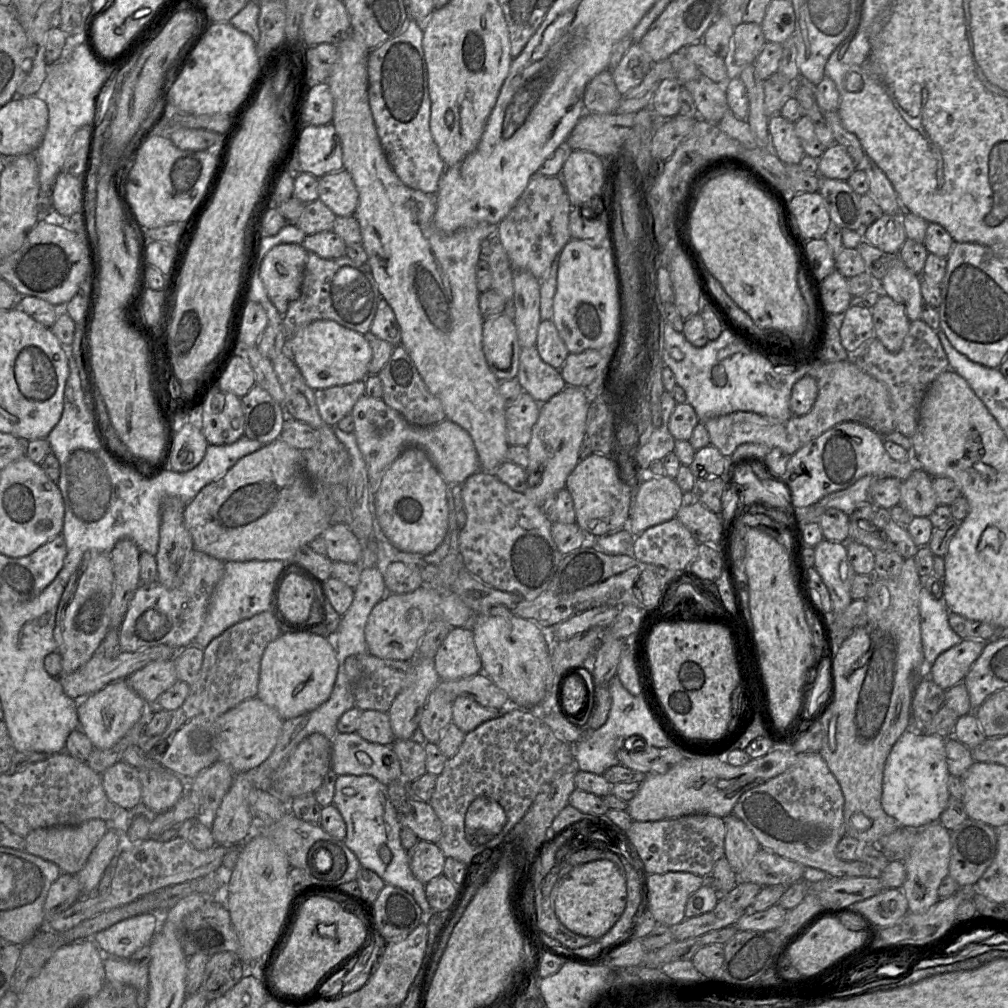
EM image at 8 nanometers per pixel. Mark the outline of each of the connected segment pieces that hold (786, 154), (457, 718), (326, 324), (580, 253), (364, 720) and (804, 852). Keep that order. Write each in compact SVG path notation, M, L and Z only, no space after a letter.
M775 114L768 120L770 149L785 164L799 164L805 155L795 132L794 123L780 114Z
M459 696L453 703L453 721L463 732L469 733L486 721L496 719L506 710L484 707L472 697Z
M316 320L288 341L288 355L313 390L364 381L372 359L367 335L341 326L332 320Z
M572 239L559 253L557 288L553 302L553 323L570 353L588 349L602 349L612 345L618 333L619 302L616 272L609 246L589 245L584 240Z
M378 710L362 711L356 732L373 743L392 745L396 740L388 713Z
M796 753L798 755L798 761L789 767L784 773L766 781L765 783L758 785L747 792L745 792L738 799L733 808L732 814L741 819L747 827L754 834L762 849L767 849L775 854L784 857L786 859L798 862L805 867L813 867L822 870L827 873L829 877L868 877L870 876L870 865L862 861L843 861L836 857L835 849L838 842L846 835L845 822L844 822L844 797L839 783L834 775L829 770L825 760L819 753Z

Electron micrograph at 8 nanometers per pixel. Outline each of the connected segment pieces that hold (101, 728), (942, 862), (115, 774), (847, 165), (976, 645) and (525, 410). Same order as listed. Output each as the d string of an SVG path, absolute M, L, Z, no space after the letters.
M125 679L111 682L101 690L78 701L79 728L95 748L109 749L138 721L145 705L145 701L129 686Z
M939 821L917 830L915 843L902 861L906 869L906 879L900 889L906 896L910 913L926 912L939 900L938 887L948 876L950 851L950 831Z
M119 761L102 774L104 791L110 801L120 808L136 810L141 806L141 782L138 768Z
M837 143L827 148L818 160L818 174L821 177L847 181L855 170L846 148Z
M964 639L944 651L928 667L928 678L943 690L963 682L971 666L983 651L985 643L977 639Z
M523 391L516 403L506 408L509 446L528 445L532 436L532 428L540 414L540 405L529 393Z

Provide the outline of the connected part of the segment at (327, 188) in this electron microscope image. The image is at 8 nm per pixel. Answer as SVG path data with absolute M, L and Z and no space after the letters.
M342 169L318 179L318 200L337 217L354 216L358 205L358 191L350 173Z

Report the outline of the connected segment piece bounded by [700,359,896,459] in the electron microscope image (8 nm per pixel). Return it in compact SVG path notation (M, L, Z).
M851 359L845 360L845 361L831 362L831 363L822 363L817 371L817 377L815 379L817 380L817 385L818 385L818 396L816 398L816 401L812 409L803 416L793 416L787 421L779 421L777 419L763 416L757 413L739 411L739 412L727 414L727 415L713 417L706 421L700 421L701 423L704 423L704 426L708 431L709 438L710 438L710 445L716 447L721 452L721 454L727 459L731 457L731 455L734 453L737 447L745 443L763 444L768 446L769 448L780 448L783 451L785 451L787 454L793 455L800 448L806 445L808 442L819 437L827 430L831 429L835 425L840 424L842 422L857 422L857 423L866 425L870 427L872 430L874 430L875 432L877 432L878 434L880 434L882 437L892 433L893 431L896 431L896 424L894 419L894 413L892 410L891 398L887 387L882 382L878 381L877 379L863 372Z

